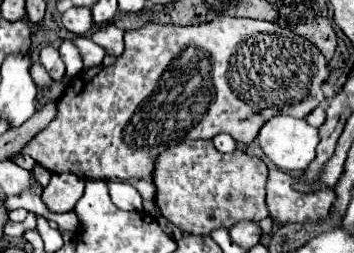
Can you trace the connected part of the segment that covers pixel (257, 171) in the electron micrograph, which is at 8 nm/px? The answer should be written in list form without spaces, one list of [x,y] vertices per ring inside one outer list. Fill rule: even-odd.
[[[212,140],[180,142],[180,144],[164,150],[156,158],[156,168],[154,168],[156,206],[160,208],[160,212],[162,212],[162,216],[166,220],[170,220],[180,230],[190,232],[190,234],[210,234],[216,228],[230,230],[234,224],[238,224],[238,220],[260,222],[260,220],[268,218],[266,180],[268,180],[268,168],[256,156],[250,156],[250,154],[246,154],[242,150],[222,154],[222,152],[218,152],[214,148]]]

